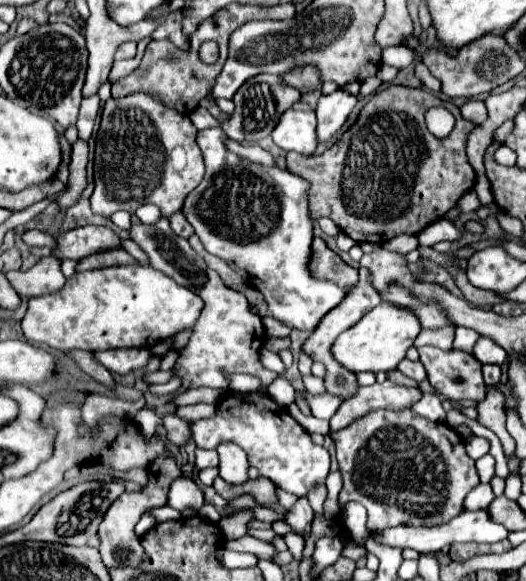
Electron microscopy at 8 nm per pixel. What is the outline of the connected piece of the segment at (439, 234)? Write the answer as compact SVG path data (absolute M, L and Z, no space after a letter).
M440 219L436 223L431 223L428 227L423 229L418 235L419 244L424 243L425 246L436 245L440 241L460 241L462 239L462 231L458 231L454 227L454 223Z

